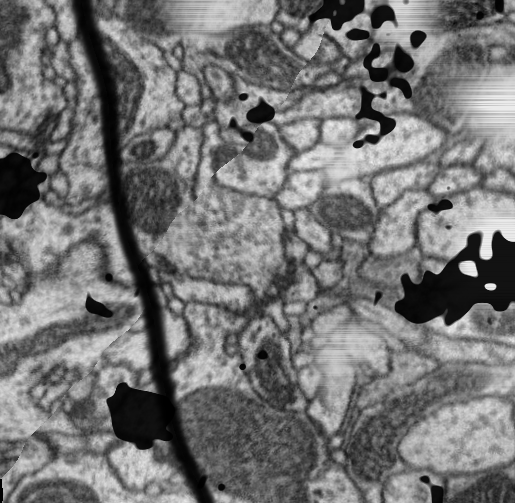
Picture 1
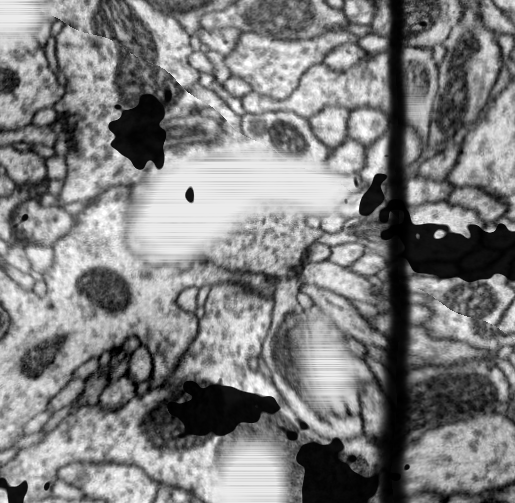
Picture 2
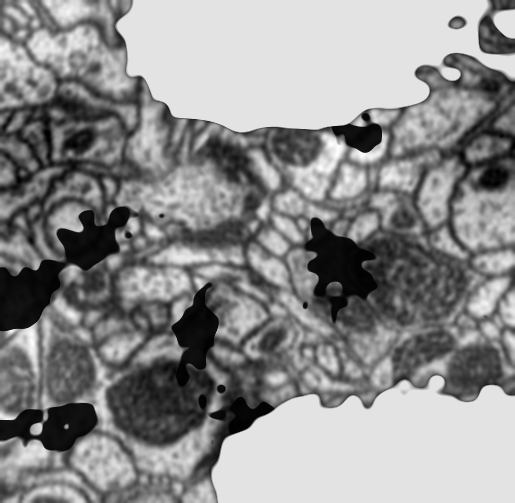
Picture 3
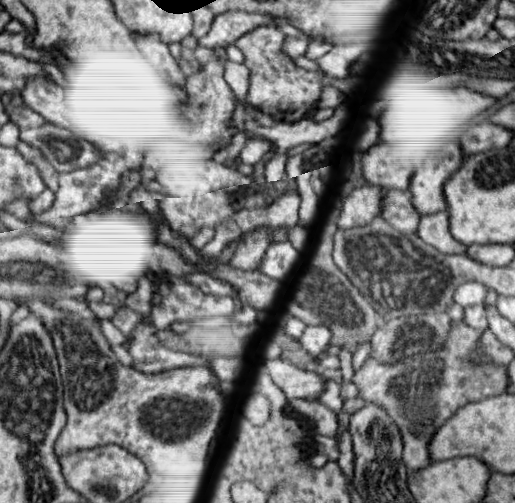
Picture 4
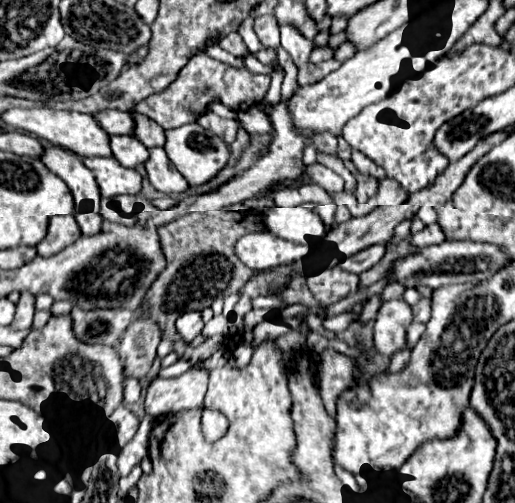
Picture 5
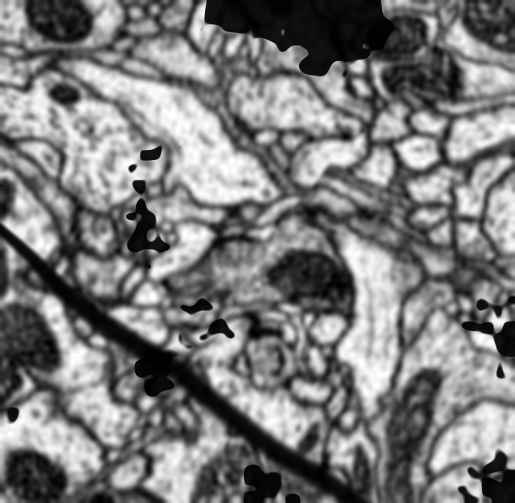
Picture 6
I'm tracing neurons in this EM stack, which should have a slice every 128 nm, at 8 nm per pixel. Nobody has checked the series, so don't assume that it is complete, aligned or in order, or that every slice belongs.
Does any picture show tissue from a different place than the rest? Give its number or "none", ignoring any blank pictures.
none

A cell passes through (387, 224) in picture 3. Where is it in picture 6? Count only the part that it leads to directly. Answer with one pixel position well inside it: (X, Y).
(443, 236)

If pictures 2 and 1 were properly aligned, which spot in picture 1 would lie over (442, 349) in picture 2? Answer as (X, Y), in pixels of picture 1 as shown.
(468, 336)

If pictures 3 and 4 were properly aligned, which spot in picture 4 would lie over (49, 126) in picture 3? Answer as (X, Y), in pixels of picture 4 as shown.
(54, 131)

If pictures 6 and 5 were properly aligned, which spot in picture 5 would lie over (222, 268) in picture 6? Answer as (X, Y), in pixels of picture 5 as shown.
(265, 231)

